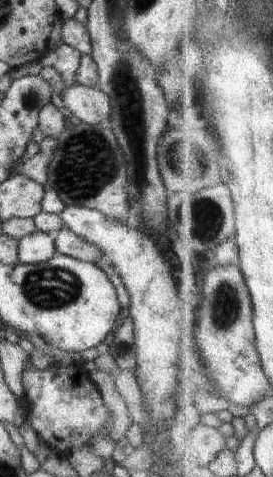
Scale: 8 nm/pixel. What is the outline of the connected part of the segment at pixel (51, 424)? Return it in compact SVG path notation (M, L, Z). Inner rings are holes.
M26 361L21 377L24 395L28 400L26 419L41 443L60 455L69 455L73 449L81 447L90 447L94 453L92 445L97 438L99 441L105 438L110 441L111 412L83 365L53 362L48 368L38 369L31 361ZM97 435L103 435L103 438Z

